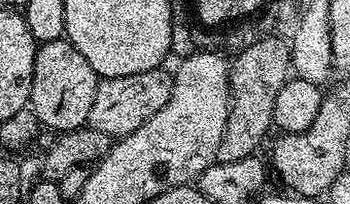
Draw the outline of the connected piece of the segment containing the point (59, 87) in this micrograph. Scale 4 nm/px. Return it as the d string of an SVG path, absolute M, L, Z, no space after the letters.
M66 39L46 41L37 48L32 72L32 99L30 108L36 120L45 130L55 130L57 134L69 133L75 129L83 129L88 125L90 107L94 103L94 91L97 83L96 72L90 63L86 63L86 55L78 51Z

